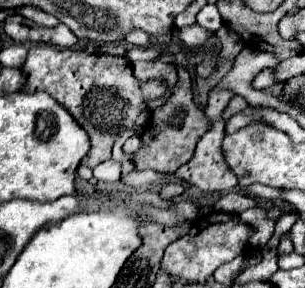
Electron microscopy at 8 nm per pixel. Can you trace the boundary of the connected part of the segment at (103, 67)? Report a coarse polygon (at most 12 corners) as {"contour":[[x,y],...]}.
{"contour":[[38,44],[22,92],[48,92],[90,136],[82,166],[110,160],[166,80],[126,58]]}

